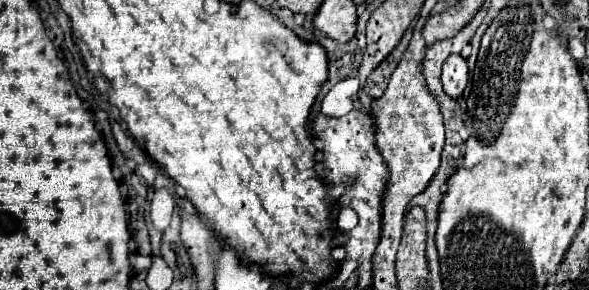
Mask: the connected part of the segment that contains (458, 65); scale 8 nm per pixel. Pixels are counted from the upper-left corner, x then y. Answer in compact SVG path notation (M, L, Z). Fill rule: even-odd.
M460 55L448 57L448 61L444 61L444 65L442 65L444 93L450 95L452 99L458 99L462 95L462 91L466 89L466 83L468 83L466 61Z

